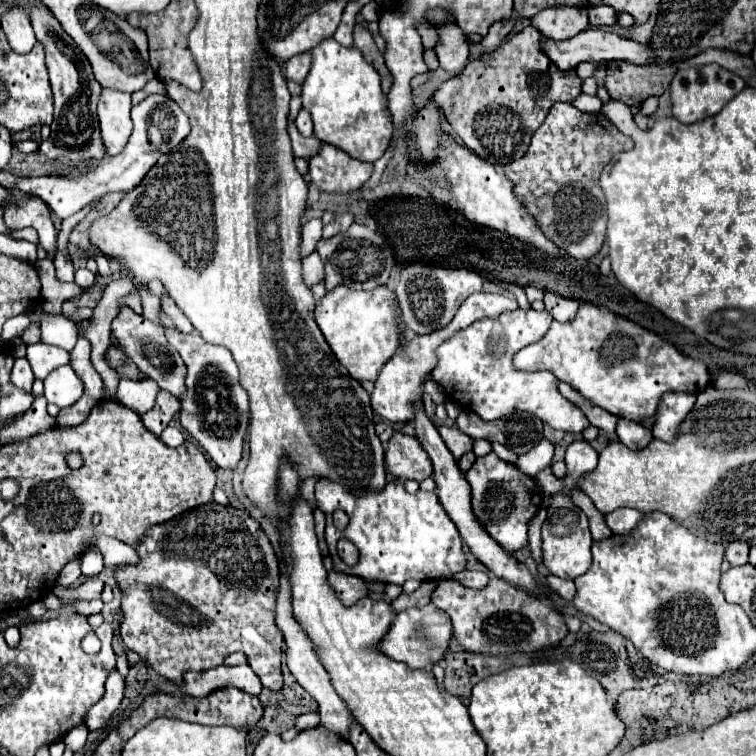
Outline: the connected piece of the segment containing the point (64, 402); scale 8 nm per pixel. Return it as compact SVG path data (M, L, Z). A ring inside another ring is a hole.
M60 366L44 378L46 400L60 408L68 408L68 406L76 404L82 396L82 390L84 390L84 384L76 376L72 366Z

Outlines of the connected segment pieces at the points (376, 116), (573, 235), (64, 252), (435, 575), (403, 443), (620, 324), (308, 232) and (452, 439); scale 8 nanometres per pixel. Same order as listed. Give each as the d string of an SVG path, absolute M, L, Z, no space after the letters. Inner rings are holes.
M328 38L312 50L312 70L302 84L302 106L312 114L314 136L344 150L356 160L376 162L388 148L392 138L392 114L388 114L388 98L380 88L380 76L376 68L368 64L356 48L344 48L334 38Z
M558 102L534 132L528 152L504 166L504 176L512 180L514 194L548 240L572 258L588 260L606 238L606 198L600 190L602 168L614 154L632 148L632 138L624 136L604 114L584 114L568 102Z
M96 202L84 206L80 212L72 214L70 218L62 220L62 228L58 232L58 254L54 256L54 268L56 268L56 278L60 282L74 282L74 266L72 266L72 258L68 252L68 236L74 230L74 226L78 222L82 222L86 218L86 214L96 206Z
M322 478L316 484L316 502L326 516L326 542L336 572L358 576L370 582L404 584L408 578L422 582L438 580L440 576L456 574L466 568L462 538L442 508L436 492L418 490L416 494L408 494L402 480L390 478L382 490L356 496L344 490L344 486L338 482ZM338 508L342 508L350 518L346 530L336 530L332 524L332 512ZM340 538L354 542L360 550L360 560L356 566L346 566L336 554L336 540Z
M394 432L386 450L386 466L392 476L402 480L426 480L434 470L422 444L408 434Z
M588 302L580 304L572 322L552 320L546 336L522 348L514 364L522 371L550 370L592 404L634 422L652 416L664 392L696 394L710 384L710 372L702 362L684 356L654 332Z
M320 218L308 220L302 226L300 236L302 236L302 242L300 242L300 258L306 258L314 250L316 242L322 238L322 220Z
M442 426L442 428L438 428L438 432L440 432L444 444L454 454L456 460L460 460L474 446L474 440L468 434L464 434L462 430L458 430L458 428L446 428L446 426Z

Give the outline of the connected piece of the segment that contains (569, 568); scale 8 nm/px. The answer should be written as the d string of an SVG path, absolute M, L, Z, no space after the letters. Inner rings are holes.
M568 494L552 496L552 506L548 508L548 518L542 526L542 564L548 568L552 576L574 580L576 576L584 574L592 564L592 552L590 552L592 536L588 530L586 514L576 506L562 508L562 504L558 502L572 502L572 500Z

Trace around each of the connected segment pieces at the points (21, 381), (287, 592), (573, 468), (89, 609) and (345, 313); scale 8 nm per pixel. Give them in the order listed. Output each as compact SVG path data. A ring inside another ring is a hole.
M16 358L14 368L12 368L12 384L30 392L34 384L34 374L30 368L30 362L26 358Z
M282 554L282 568L280 568L280 586L276 592L276 626L280 628L280 632L284 634L284 642L286 642L286 664L288 670L294 674L294 678L298 680L298 684L320 704L320 724L326 726L328 730L340 734L342 738L348 736L348 728L354 722L352 712L348 710L346 702L336 694L330 676L326 672L326 668L322 666L322 662L318 660L316 648L312 644L312 640L308 638L308 634L304 632L304 628L298 624L298 620L294 618L292 612L292 586L288 582L288 554Z
M574 440L566 448L566 466L568 466L568 476L564 478L566 492L576 488L576 480L586 472L592 472L596 468L596 462L598 452L586 440Z
M84 600L84 602L76 602L74 608L78 610L78 614L84 614L84 616L98 614L98 612L100 612L100 600Z
M336 286L336 290L326 292L326 296L316 304L314 318L338 362L358 382L376 382L376 374L382 370L384 362L388 362L388 358L392 358L400 348L400 330L406 328L398 300L386 286L378 286L372 292Z

